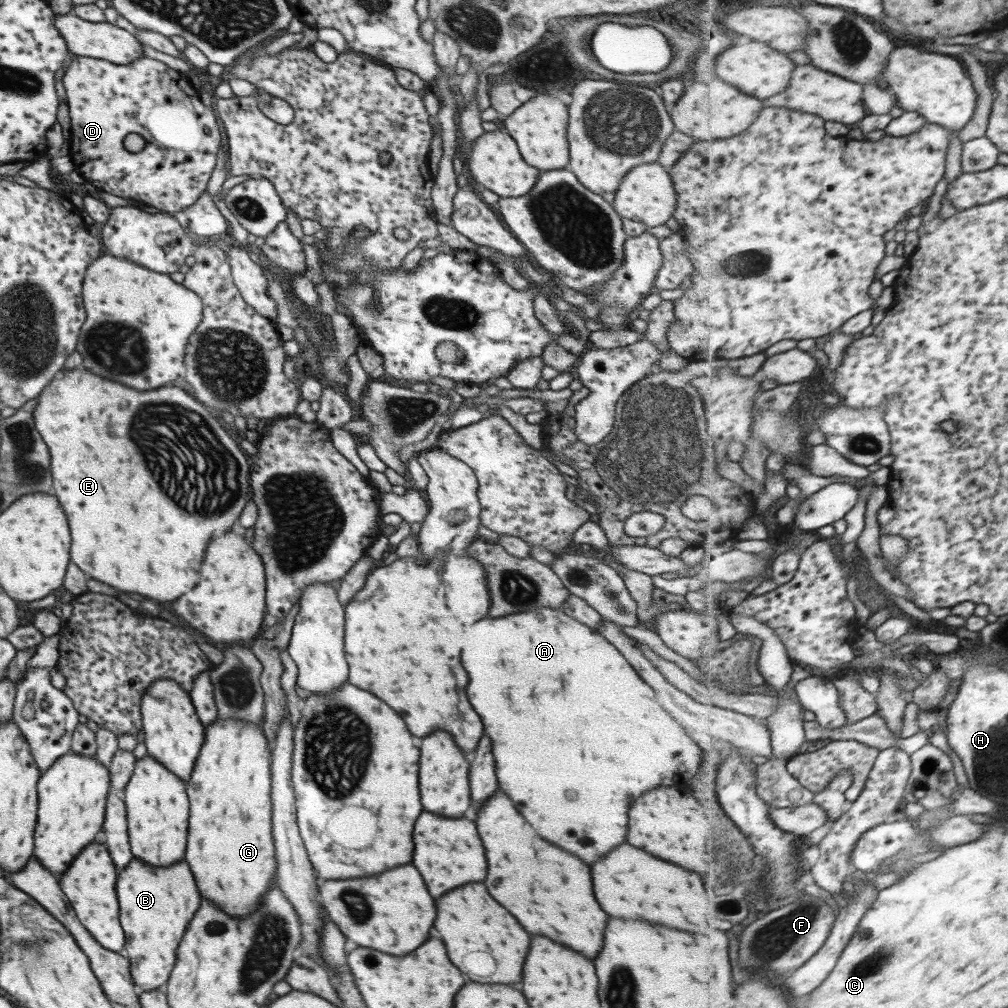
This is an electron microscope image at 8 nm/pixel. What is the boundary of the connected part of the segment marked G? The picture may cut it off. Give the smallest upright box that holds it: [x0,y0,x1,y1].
[185,718,276,920]

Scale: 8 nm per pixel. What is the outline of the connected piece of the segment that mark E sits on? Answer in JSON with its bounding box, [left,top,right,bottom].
[33,370,249,602]

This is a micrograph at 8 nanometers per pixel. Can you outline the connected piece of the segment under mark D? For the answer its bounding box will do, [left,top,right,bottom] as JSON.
[58,57,221,213]

